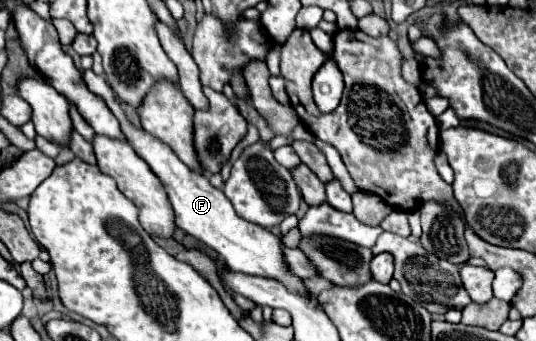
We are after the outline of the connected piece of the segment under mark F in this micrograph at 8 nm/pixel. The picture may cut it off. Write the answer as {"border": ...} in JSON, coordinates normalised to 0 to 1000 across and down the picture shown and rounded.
{"border":[[[160,205],[157,211],[157,240],[168,258],[168,270],[187,276],[194,287],[201,317],[224,352],[228,387],[239,405],[239,416],[246,422],[246,434],[257,446],[257,457],[265,457],[276,475],[284,504],[302,528],[313,575],[317,575],[317,598],[321,598],[321,610],[328,622],[332,669],[340,669],[347,686],[373,704],[381,721],[396,727],[425,774],[429,792],[455,798],[455,804],[466,804],[466,809],[511,815],[522,833],[530,833],[534,845],[541,845],[541,856],[560,862],[560,868],[575,868],[575,874],[593,886],[593,874],[571,845],[567,821],[560,809],[545,804],[545,792],[541,792],[541,780],[537,780],[537,768],[530,757],[530,739],[526,739],[526,698],[522,692],[507,686],[504,674],[496,674],[496,669],[489,669],[481,657],[451,645],[437,622],[437,604],[429,598],[422,569],[410,551],[399,551],[381,510],[358,504],[340,469],[332,469],[332,457],[325,457],[325,446],[317,434],[310,434],[310,422],[302,422],[287,399],[272,393],[269,381],[254,381],[239,358],[239,346],[235,346],[231,323],[224,317],[224,305],[216,299],[213,270],[201,252],[201,240],[194,235],[194,223],[183,223],[172,205]]]}

